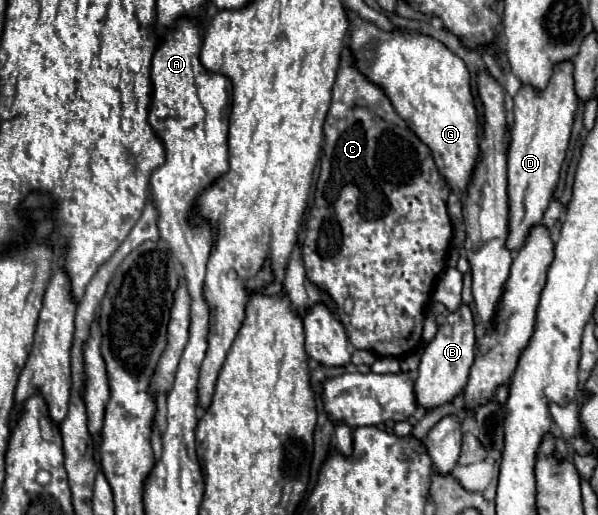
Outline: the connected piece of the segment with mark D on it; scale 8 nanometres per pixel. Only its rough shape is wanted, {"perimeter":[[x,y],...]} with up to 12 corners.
{"perimeter":[[573,64],[513,98],[509,236],[553,200],[577,96]]}

